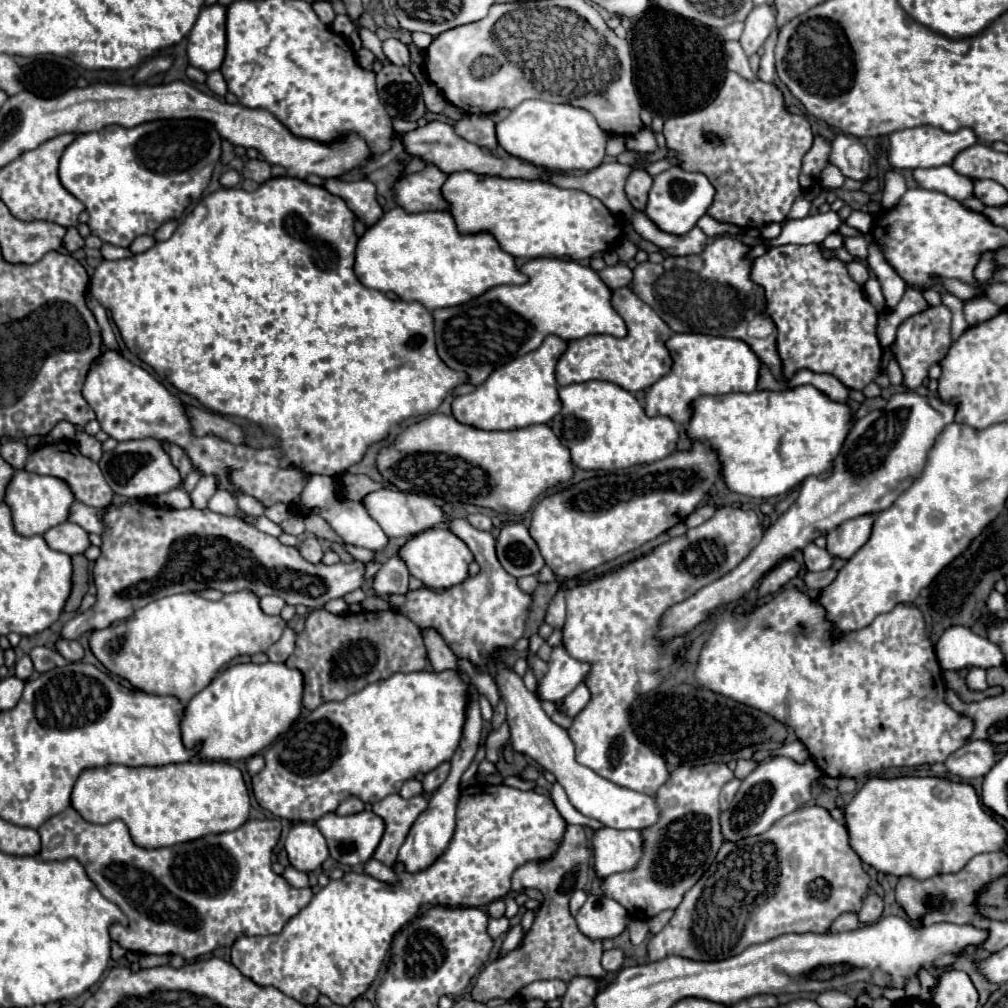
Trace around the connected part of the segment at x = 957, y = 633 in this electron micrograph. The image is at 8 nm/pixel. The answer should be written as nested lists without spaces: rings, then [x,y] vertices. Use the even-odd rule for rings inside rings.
[[[948,627],[942,633],[942,641],[936,643],[936,657],[942,661],[942,669],[968,669],[968,667],[998,667],[1004,665],[1002,651],[986,637],[972,633],[968,627]]]

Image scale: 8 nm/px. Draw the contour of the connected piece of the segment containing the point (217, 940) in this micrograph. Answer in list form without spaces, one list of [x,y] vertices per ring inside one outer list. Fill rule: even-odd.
[[[68,807],[42,823],[38,833],[42,837],[40,859],[76,859],[100,893],[124,911],[130,925],[114,925],[110,935],[134,953],[172,953],[190,961],[214,949],[232,947],[240,935],[276,935],[312,899],[310,887],[290,887],[282,875],[272,871],[272,851],[282,835],[278,819],[252,819],[236,831],[174,847],[144,849],[134,845],[122,821],[94,825]]]

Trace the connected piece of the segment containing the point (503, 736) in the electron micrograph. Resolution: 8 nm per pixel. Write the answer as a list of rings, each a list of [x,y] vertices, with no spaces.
[[[505,721],[501,729],[491,730],[486,738],[486,759],[492,763],[499,760],[499,750],[510,739],[510,728]]]

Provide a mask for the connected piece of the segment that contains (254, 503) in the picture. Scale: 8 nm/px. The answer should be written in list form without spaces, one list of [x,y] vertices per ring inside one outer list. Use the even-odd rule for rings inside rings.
[[[234,491],[234,497],[236,497],[236,501],[238,501],[238,507],[240,507],[246,515],[252,515],[252,517],[264,515],[264,505],[262,505],[258,499],[254,499],[252,495]]]

